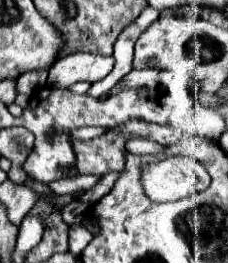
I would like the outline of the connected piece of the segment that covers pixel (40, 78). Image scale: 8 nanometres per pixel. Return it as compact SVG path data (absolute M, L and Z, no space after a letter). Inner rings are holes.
M28 71L28 73L22 73L18 79L16 79L16 89L18 93L26 93L26 95L34 95L34 91L42 89L46 85L46 77L48 77L48 71Z

